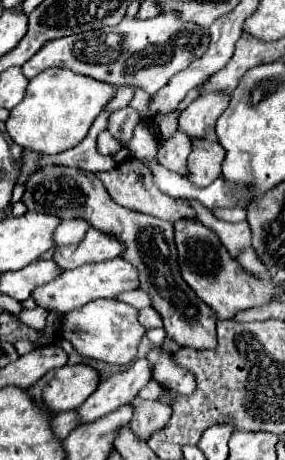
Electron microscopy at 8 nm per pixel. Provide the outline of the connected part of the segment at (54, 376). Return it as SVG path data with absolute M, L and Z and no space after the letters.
M78 363L78 365L64 365L60 369L52 369L48 371L40 381L36 381L28 391L30 395L40 403L44 403L46 411L50 413L60 413L60 411L70 411L70 409L78 409L98 387L100 383L100 373L98 369L94 369L88 363Z

